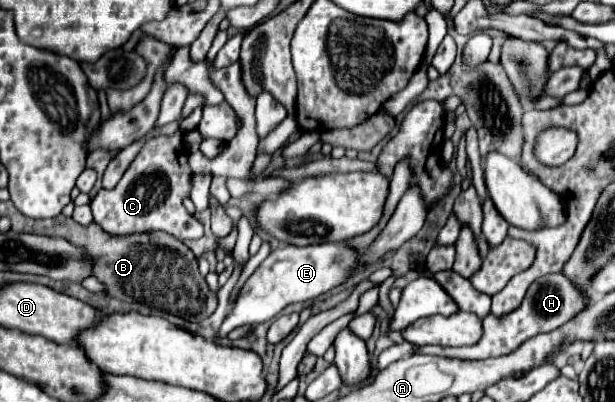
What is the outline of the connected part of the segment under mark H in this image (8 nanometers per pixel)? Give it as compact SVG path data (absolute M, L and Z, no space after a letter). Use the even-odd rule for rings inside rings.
M564 272L546 274L538 280L534 280L518 308L504 316L488 314L484 318L484 334L478 344L466 346L466 348L440 348L440 346L416 346L416 354L432 354L432 356L444 356L444 358L458 358L458 360L484 360L484 358L496 358L502 354L510 354L514 348L518 348L524 340L530 336L552 332L564 322L572 320L578 312L582 312L590 302L590 296L578 288L570 278L564 276Z

